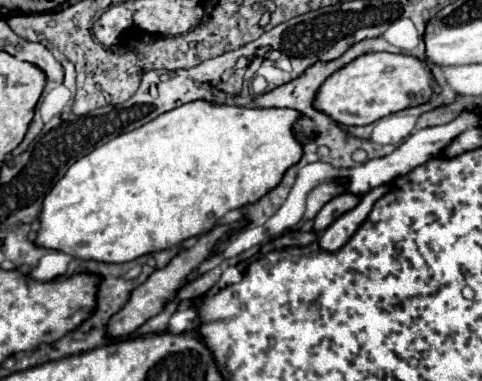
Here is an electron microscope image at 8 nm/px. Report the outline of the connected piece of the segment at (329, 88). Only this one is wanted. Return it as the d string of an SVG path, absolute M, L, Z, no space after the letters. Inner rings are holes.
M375 52L367 56L359 56L343 70L335 72L327 82L319 88L315 98L315 108L331 116L335 122L343 126L365 126L373 124L389 114L401 112L405 108L421 106L429 102L437 94L437 82L429 68L423 62L409 54L391 54L391 52ZM341 114L353 114L357 118L341 118Z

